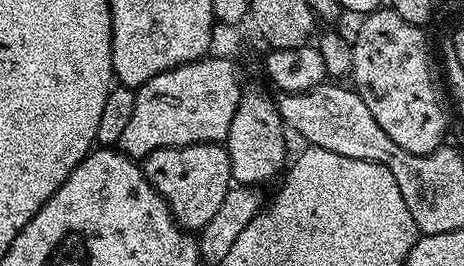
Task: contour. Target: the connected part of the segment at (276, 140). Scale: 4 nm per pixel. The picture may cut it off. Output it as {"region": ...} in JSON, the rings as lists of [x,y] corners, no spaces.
{"region":[[[242,92],[235,119],[231,119],[231,127],[223,142],[231,159],[233,181],[237,185],[261,187],[264,181],[271,180],[277,172],[280,174],[287,165],[285,133],[287,134],[287,126],[281,120],[281,112],[277,110],[274,98],[269,98],[265,93]]]}

